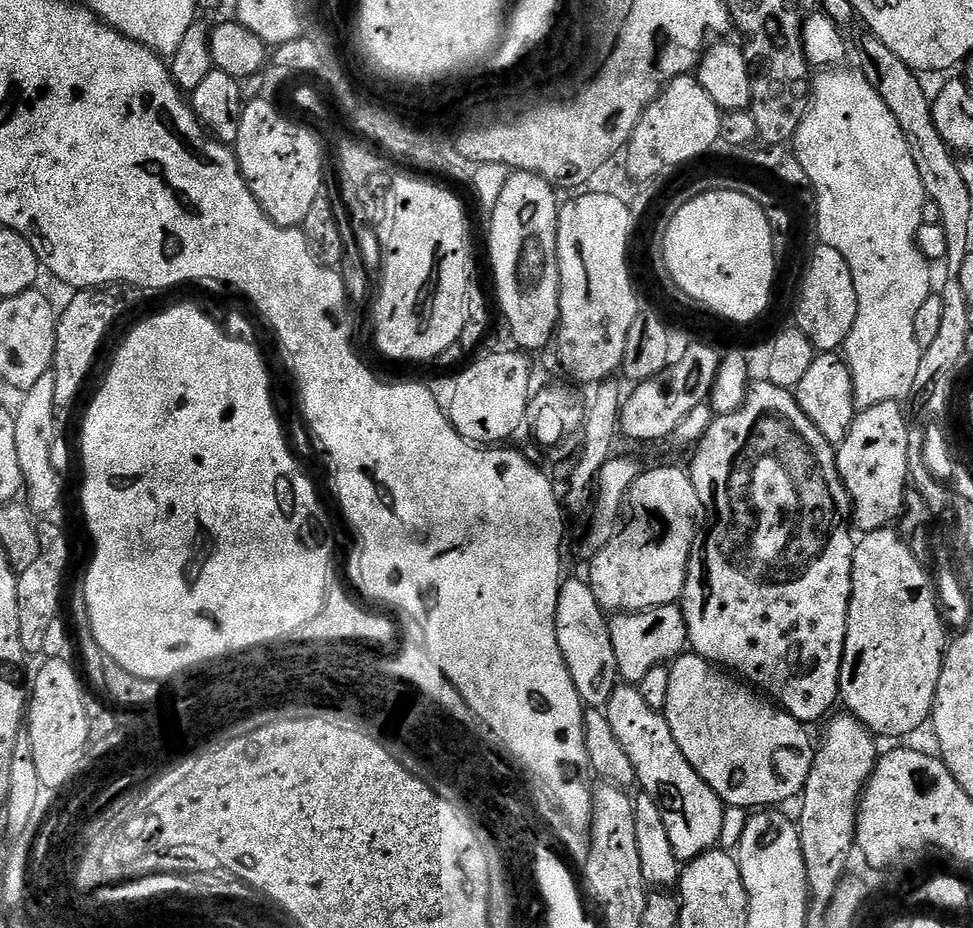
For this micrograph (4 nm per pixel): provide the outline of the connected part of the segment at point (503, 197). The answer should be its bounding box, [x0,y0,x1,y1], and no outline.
[488,171,560,354]

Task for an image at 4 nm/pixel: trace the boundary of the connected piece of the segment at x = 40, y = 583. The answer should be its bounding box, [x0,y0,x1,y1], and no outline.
[18,524,68,653]

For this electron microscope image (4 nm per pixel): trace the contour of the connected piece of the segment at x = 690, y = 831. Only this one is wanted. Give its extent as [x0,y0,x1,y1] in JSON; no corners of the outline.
[607,683,726,862]

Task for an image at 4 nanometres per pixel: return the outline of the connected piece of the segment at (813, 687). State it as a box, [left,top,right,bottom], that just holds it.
[679,378,856,726]

